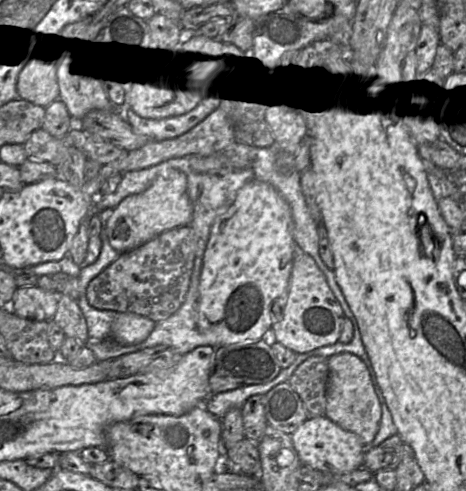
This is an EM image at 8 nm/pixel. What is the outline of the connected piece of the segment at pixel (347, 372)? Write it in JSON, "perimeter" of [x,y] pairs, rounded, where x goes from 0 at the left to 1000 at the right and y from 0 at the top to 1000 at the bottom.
{"perimeter":[[[749,717],[704,727],[704,749],[697,847],[760,880],[788,912],[807,888],[820,843],[794,758],[775,729]]]}

